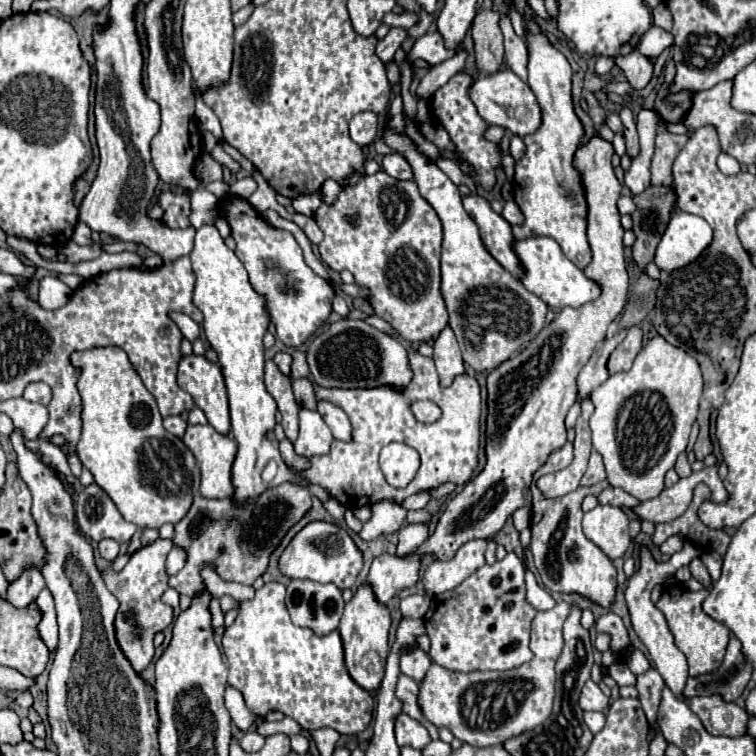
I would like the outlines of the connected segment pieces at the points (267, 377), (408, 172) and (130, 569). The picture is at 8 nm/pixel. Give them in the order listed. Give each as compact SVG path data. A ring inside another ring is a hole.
M268 360L264 368L264 384L266 384L266 390L272 394L272 398L276 400L278 410L282 412L282 426L284 426L286 438L294 442L294 438L298 436L298 408L300 406L294 400L290 376L282 374L278 366L272 360Z
M398 152L384 156L382 168L384 168L384 172L390 174L392 178L412 180L412 168L410 168L410 164L406 162L406 158L402 158L402 154L398 154Z
M158 538L156 542L142 546L138 552L134 552L122 572L114 572L112 568L108 568L104 576L108 590L114 592L120 600L120 610L114 620L116 638L118 644L122 646L122 652L126 654L126 658L130 658L130 664L134 666L136 672L142 672L154 656L154 644L152 644L154 634L162 632L174 620L172 608L160 600L162 592L168 588L168 574L164 564L170 548L172 548L172 540Z

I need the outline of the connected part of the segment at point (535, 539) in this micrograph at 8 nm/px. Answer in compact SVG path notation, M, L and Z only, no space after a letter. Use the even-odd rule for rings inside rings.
M604 480L594 486L580 486L578 490L560 496L560 498L546 498L542 490L534 484L532 490L532 544L530 552L534 556L534 566L540 572L544 586L552 592L568 592L580 594L602 608L610 608L616 602L616 568L612 560L582 532L582 500L588 494L600 494L610 484Z

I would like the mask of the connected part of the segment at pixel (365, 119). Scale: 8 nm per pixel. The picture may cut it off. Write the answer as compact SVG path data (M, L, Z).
M374 112L356 114L350 120L350 138L356 144L368 146L368 144L374 142L376 136L378 136L378 116Z

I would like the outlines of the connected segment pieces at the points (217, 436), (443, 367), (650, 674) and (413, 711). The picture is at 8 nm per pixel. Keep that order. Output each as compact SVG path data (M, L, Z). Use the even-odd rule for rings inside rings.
M190 424L182 440L192 450L202 470L200 494L206 498L230 498L234 492L230 466L236 456L236 440L216 432L210 424Z
M446 326L436 338L434 338L434 362L436 370L440 374L440 380L444 386L452 382L454 376L464 374L464 360L458 346L458 340L450 326Z
M650 668L646 674L640 674L636 678L636 690L638 690L638 700L646 712L650 730L648 730L648 742L652 742L656 738L656 712L660 706L660 698L662 698L662 688L664 688L664 680L662 676Z
M400 674L400 678L398 678L398 688L396 688L396 696L398 696L398 700L402 702L402 710L404 710L408 716L412 716L412 718L416 718L418 722L422 722L422 724L428 728L430 738L436 740L436 738L438 738L438 728L436 728L436 726L430 726L430 722L426 722L426 718L422 718L422 712L418 710L418 702L416 702L418 682L412 680L412 678L406 676L406 674Z

